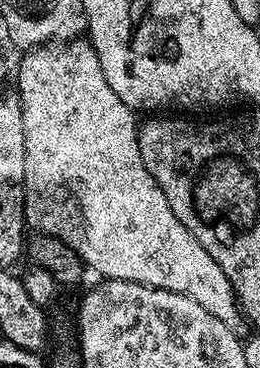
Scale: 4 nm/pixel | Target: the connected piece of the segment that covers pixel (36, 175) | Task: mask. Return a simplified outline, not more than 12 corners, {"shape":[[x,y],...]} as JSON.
{"shape":[[90,41],[18,65],[27,226],[244,321]]}

